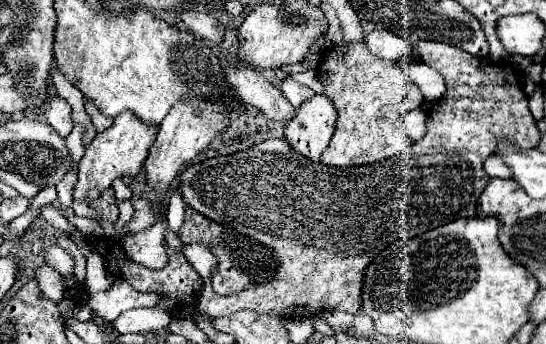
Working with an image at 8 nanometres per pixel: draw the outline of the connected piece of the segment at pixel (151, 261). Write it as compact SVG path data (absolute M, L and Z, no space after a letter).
M158 223L142 233L122 237L120 243L134 263L140 263L148 269L162 269L168 263L164 233L166 233L166 225Z

